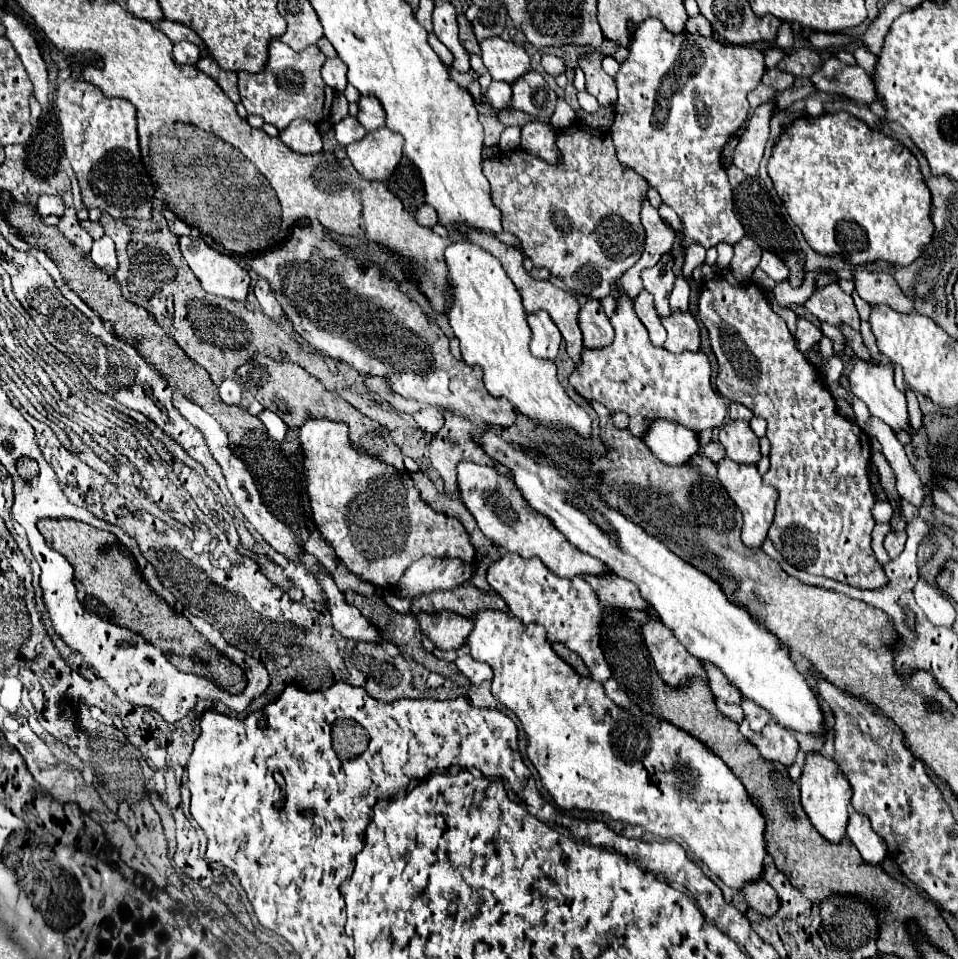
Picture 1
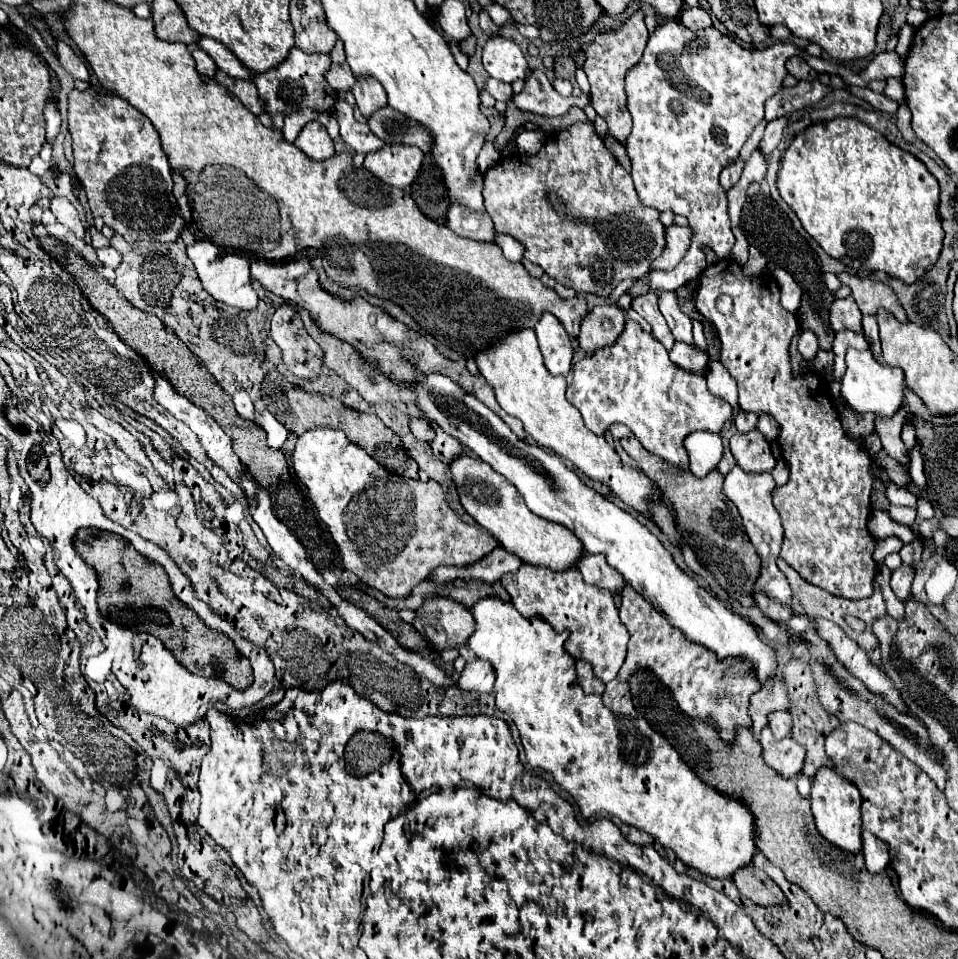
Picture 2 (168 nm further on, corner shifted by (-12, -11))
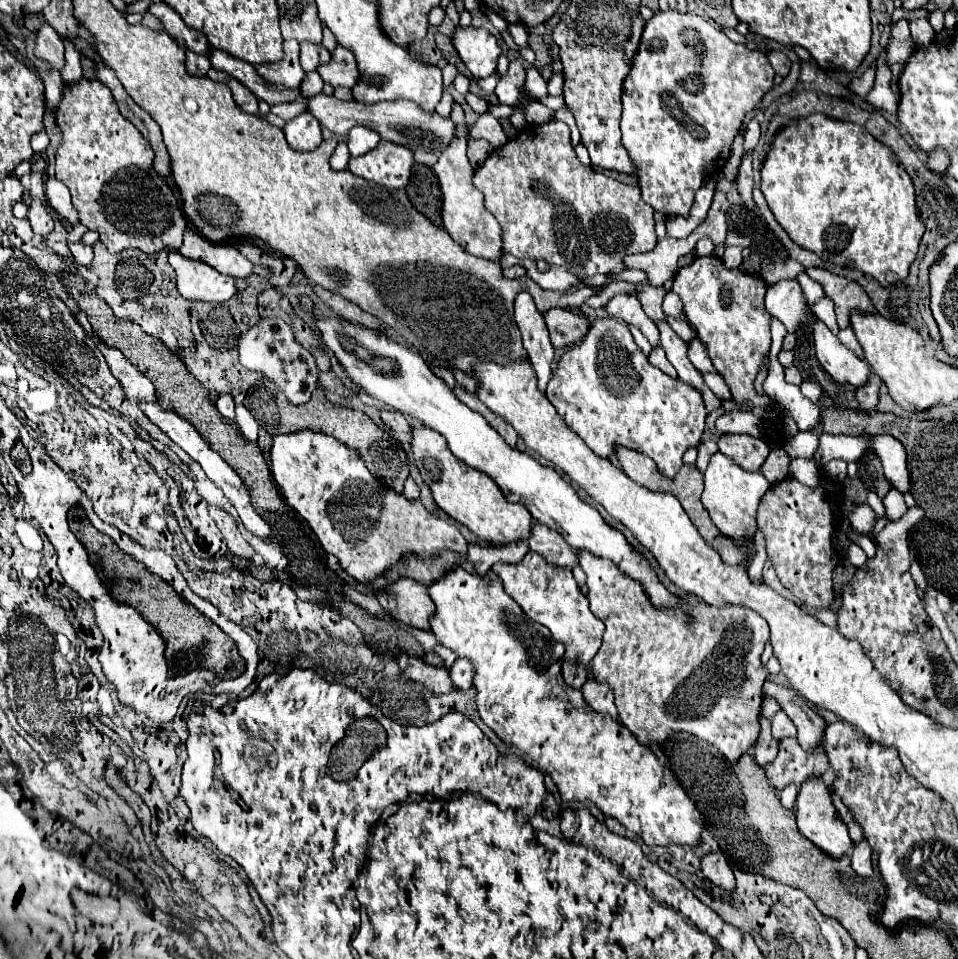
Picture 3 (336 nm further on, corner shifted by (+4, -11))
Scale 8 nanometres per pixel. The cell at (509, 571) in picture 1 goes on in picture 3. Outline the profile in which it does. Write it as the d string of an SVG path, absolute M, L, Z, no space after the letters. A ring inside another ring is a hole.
M530 550L516 564L494 564L492 572L498 574L506 592L518 602L524 614L530 616L534 622L540 622L542 626L546 626L552 638L566 646L566 652L564 652L566 660L572 660L578 664L590 664L590 660L594 658L594 654L602 644L604 624L590 612L588 598L580 592L568 568L548 564L540 554Z

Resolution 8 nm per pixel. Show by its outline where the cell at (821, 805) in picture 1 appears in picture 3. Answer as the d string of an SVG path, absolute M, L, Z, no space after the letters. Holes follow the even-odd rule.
M812 778L806 780L798 792L798 800L796 800L796 822L800 832L814 842L820 850L824 850L826 854L840 858L844 856L850 848L852 848L852 840L848 834L848 826L842 822L838 810L832 804L832 788L828 784L824 784L822 778Z

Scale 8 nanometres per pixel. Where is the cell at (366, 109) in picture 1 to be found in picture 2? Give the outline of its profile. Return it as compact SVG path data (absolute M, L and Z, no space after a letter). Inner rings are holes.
M372 78L356 80L352 94L354 94L356 104L358 104L358 108L366 120L372 116L372 112L378 112L380 108L388 106L388 98L386 98L382 84L372 80Z

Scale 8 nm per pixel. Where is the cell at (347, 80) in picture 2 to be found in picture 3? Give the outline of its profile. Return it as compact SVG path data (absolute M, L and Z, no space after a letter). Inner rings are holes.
M302 44L302 54L300 54L300 64L304 72L316 70L320 64L330 60L330 52L322 44Z

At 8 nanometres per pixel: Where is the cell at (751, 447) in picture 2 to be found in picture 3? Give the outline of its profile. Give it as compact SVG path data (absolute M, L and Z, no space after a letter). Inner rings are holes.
M724 434L718 440L718 448L748 472L760 470L770 454L770 448L760 438L748 434Z

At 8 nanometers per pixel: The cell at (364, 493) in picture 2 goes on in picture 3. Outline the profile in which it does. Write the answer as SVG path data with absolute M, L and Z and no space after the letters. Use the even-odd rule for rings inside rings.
M300 430L290 434L276 434L270 448L270 470L280 494L290 508L294 508L314 530L322 548L340 560L340 566L358 582L370 582L396 564L406 552L430 556L440 550L454 550L466 554L468 542L460 530L446 520L430 514L422 502L410 502L404 494L382 486L364 466L360 456L340 444L334 436L314 430Z

